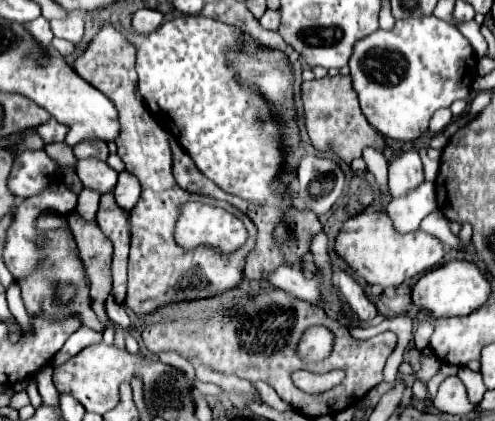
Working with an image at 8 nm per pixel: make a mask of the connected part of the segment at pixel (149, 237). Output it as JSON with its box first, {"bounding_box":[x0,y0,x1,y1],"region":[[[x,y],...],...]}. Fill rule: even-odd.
{"bounding_box":[72,19,256,317],"region":[[[106,19],[102,29],[96,33],[96,37],[88,43],[86,51],[72,63],[76,73],[100,89],[114,105],[118,107],[118,121],[120,121],[120,137],[116,141],[118,155],[126,165],[126,171],[136,175],[142,185],[142,195],[136,207],[130,211],[130,225],[132,225],[132,245],[130,245],[130,261],[128,261],[128,293],[126,303],[132,311],[136,311],[140,317],[164,307],[168,303],[180,303],[180,301],[196,301],[196,299],[208,299],[224,293],[226,289],[232,289],[240,283],[242,267],[248,251],[254,249],[256,241],[256,227],[254,223],[240,213],[236,207],[226,203],[228,211],[234,211],[238,219],[244,221],[248,229],[248,239],[242,249],[236,249],[230,253],[230,257],[218,257],[212,249],[206,249],[204,245],[192,251],[184,251],[174,241],[174,225],[178,221],[178,205],[184,205],[186,201],[202,201],[210,205],[218,205],[218,201],[205,195],[194,195],[184,191],[172,175],[172,157],[170,157],[170,141],[166,129],[150,115],[144,101],[140,99],[140,93],[136,89],[136,51],[134,47],[124,41],[124,37],[116,31],[112,19]]]}

